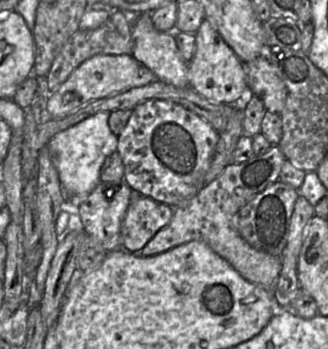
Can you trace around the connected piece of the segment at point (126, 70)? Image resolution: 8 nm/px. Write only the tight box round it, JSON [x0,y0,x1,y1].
[45,54,158,118]

